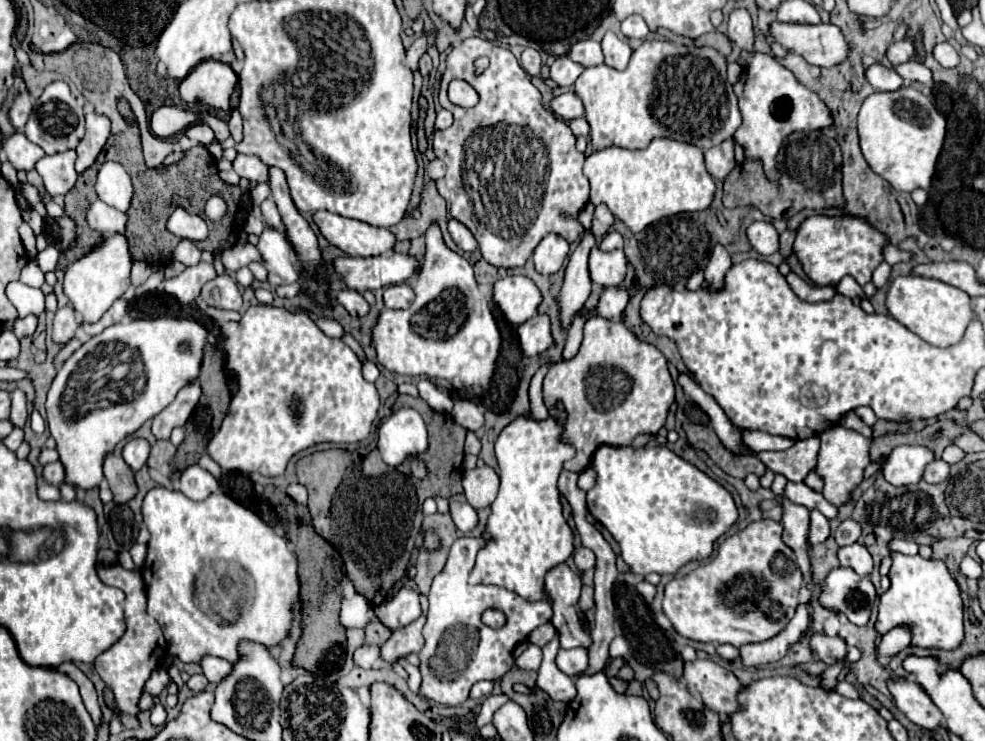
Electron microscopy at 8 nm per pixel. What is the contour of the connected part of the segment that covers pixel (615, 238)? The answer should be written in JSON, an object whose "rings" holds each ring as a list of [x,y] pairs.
{"rings":[[[609,231],[609,233],[603,237],[599,249],[601,249],[601,251],[615,251],[615,249],[623,249],[623,237],[621,237],[617,231]]]}

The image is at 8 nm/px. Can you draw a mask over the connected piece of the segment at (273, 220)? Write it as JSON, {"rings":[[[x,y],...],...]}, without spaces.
{"rings":[[[271,197],[261,203],[261,211],[263,211],[263,219],[265,219],[265,223],[267,223],[269,227],[273,227],[273,229],[285,233],[285,227],[283,227],[281,215],[279,215],[279,209],[275,207],[275,203],[273,203]]]}

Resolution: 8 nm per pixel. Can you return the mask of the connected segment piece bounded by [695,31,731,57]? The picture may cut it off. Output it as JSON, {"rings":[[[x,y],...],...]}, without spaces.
{"rings":[[[711,31],[707,35],[701,35],[699,39],[695,39],[695,45],[709,45],[715,47],[719,53],[723,53],[725,57],[731,53],[731,41],[727,39],[727,35],[719,33],[719,31]]]}

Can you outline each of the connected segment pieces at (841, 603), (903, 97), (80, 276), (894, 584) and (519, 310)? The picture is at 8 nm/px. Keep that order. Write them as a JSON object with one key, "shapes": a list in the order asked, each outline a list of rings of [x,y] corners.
{"shapes":[[[[833,569],[821,591],[821,605],[839,613],[845,613],[851,623],[865,625],[875,603],[875,587],[867,577],[857,575],[853,569]]],[[[901,87],[891,93],[873,93],[869,95],[859,111],[859,121],[857,121],[857,131],[859,131],[859,143],[865,161],[869,167],[881,175],[885,181],[891,183],[893,189],[911,193],[915,189],[931,189],[931,179],[935,173],[935,165],[943,147],[945,139],[945,117],[935,109],[929,97],[925,97],[921,91],[913,87]]],[[[109,233],[87,255],[83,255],[79,261],[67,267],[63,289],[73,309],[77,311],[79,321],[95,323],[101,319],[101,315],[111,307],[111,303],[117,297],[121,297],[123,291],[131,285],[131,279],[129,279],[131,265],[133,265],[133,257],[129,251],[127,237],[123,233]]],[[[893,553],[893,567],[889,571],[891,587],[881,595],[877,633],[887,633],[895,625],[909,623],[913,627],[913,645],[955,649],[963,641],[963,601],[959,585],[951,577],[941,559],[923,559],[919,555]]],[[[511,275],[499,279],[493,287],[493,299],[513,325],[521,325],[523,321],[537,315],[537,307],[541,303],[539,287],[523,275]]]]}

